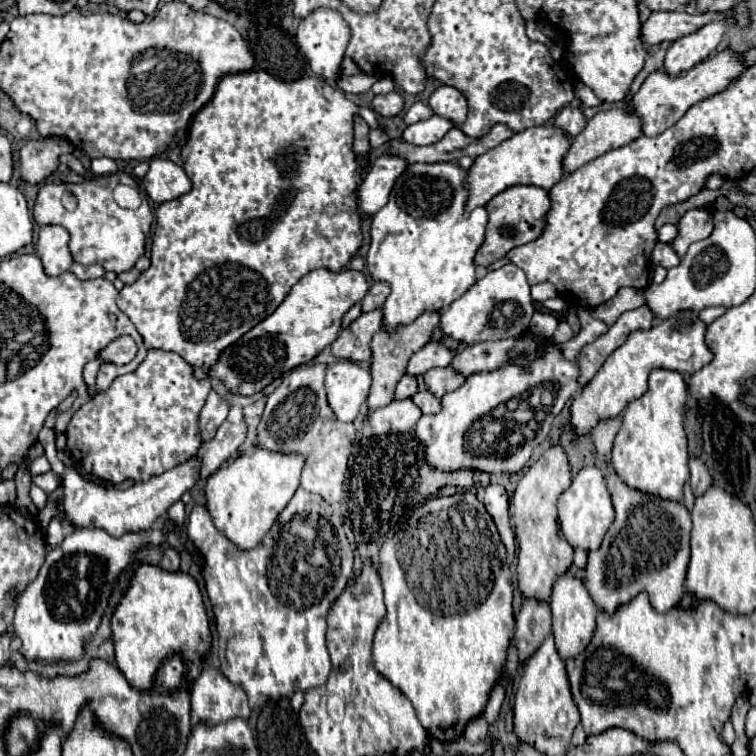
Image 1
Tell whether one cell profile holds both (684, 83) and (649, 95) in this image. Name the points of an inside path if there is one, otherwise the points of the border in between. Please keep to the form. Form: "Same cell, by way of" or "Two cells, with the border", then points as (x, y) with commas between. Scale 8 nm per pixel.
Same cell, by way of (666, 91)

